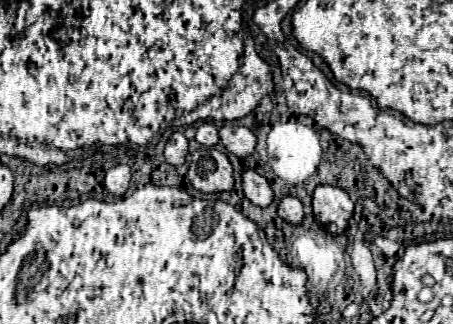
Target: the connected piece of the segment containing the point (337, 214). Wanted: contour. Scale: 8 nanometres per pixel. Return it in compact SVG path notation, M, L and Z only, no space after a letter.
M320 184L312 194L312 208L316 214L320 214L320 222L324 226L336 224L338 234L342 234L354 212L354 202L342 188Z

